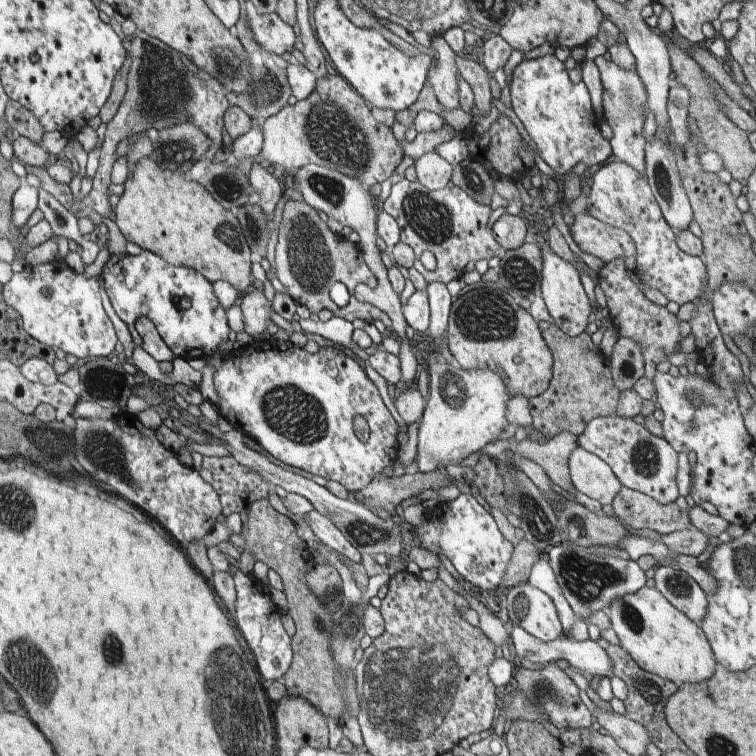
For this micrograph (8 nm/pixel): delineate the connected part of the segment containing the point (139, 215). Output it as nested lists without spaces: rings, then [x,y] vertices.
[[[160,156],[142,157],[140,162],[137,162],[133,175],[125,180],[123,194],[118,197],[115,213],[112,213],[114,228],[119,230],[127,241],[161,256],[166,262],[193,268],[205,275],[211,283],[228,281],[241,294],[245,294],[252,282],[251,248],[248,248],[237,215],[223,207],[201,183],[187,178],[184,172],[178,173],[172,166],[160,164],[159,159]]]

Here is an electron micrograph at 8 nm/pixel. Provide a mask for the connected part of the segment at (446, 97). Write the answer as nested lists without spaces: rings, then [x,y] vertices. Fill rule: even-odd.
[[[442,35],[437,37],[434,64],[429,68],[428,84],[432,86],[438,102],[448,110],[458,109],[459,68],[456,65],[456,54],[445,42]]]

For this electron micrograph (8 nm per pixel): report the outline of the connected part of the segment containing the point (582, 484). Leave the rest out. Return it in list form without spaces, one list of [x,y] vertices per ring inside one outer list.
[[[579,445],[570,454],[568,467],[576,490],[602,505],[613,504],[614,497],[621,492],[622,483],[613,467]]]

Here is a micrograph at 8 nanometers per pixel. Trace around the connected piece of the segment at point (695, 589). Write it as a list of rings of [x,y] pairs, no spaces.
[[[668,565],[658,566],[653,579],[662,596],[699,626],[706,614],[708,600],[698,582],[687,572]]]

